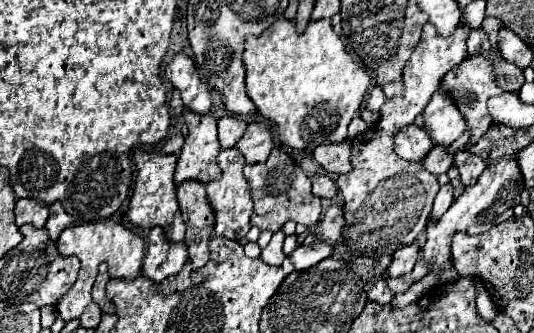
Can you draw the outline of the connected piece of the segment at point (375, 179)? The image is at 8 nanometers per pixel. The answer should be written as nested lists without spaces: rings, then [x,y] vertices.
[[[425,23],[421,41],[415,47],[407,65],[403,67],[403,93],[385,99],[379,111],[379,121],[351,141],[353,169],[345,175],[339,175],[337,189],[345,199],[345,229],[341,235],[341,243],[353,255],[373,259],[393,255],[399,247],[413,243],[417,235],[425,231],[435,195],[439,193],[441,185],[435,175],[423,169],[421,163],[411,163],[397,157],[393,149],[393,137],[395,133],[399,133],[399,129],[411,125],[415,117],[425,111],[425,105],[439,89],[445,73],[449,73],[449,69],[453,69],[467,57],[467,37],[467,27],[459,27],[455,29],[453,37],[443,39],[437,35],[431,23]]]

